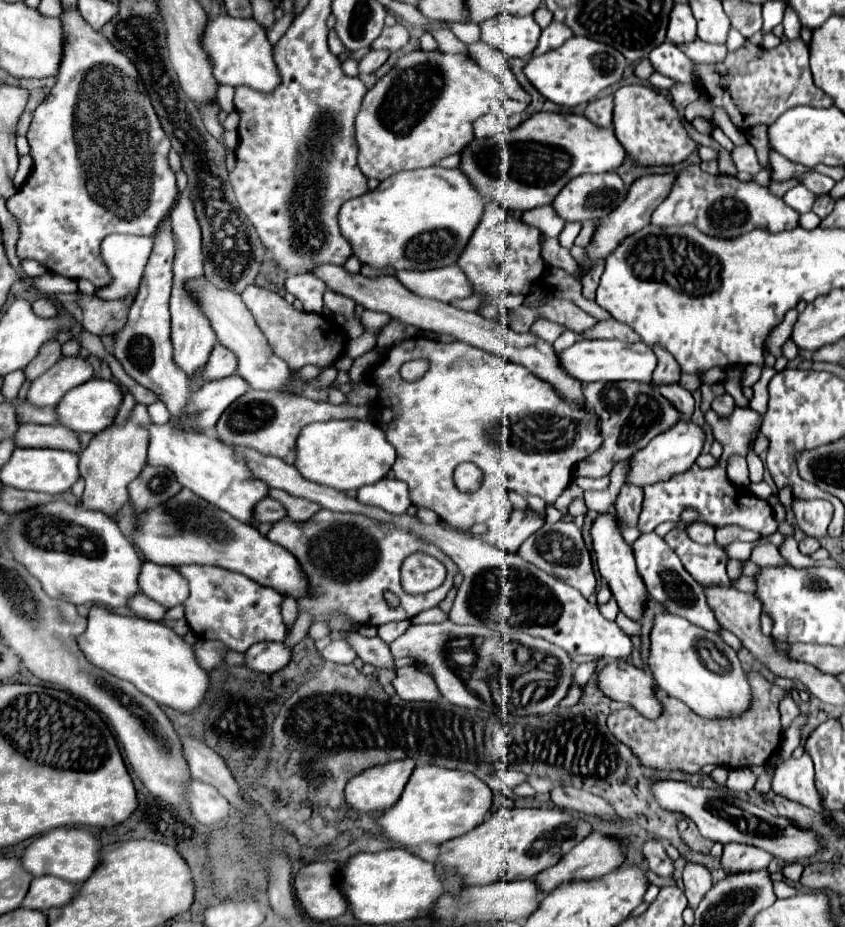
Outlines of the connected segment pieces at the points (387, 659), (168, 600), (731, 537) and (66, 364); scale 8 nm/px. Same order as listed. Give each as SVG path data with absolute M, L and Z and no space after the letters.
M348 632L346 640L356 650L356 654L362 658L364 664L372 664L376 668L386 668L386 670L398 670L394 656L390 652L390 646L384 640L380 640L378 636L364 638L364 636L358 636L356 632Z
M144 562L138 584L148 598L164 604L166 608L182 604L188 596L188 580L174 566Z
M718 528L716 530L716 544L726 548L728 544L736 542L736 540L744 540L744 542L758 542L760 534L749 532L743 528Z
M62 356L48 372L32 382L26 398L34 406L56 406L68 390L88 382L92 376L94 368L86 358Z

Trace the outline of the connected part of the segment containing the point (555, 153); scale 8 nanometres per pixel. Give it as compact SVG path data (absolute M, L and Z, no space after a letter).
M536 112L506 134L474 138L460 152L460 170L484 198L498 202L510 212L526 212L550 204L580 174L614 170L624 156L626 152L622 152L612 128L598 128L582 114Z

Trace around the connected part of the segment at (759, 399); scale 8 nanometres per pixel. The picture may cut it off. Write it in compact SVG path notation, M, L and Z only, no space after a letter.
M764 368L762 378L752 386L754 388L754 398L750 400L750 408L754 408L760 414L766 412L766 406L768 406L768 382L770 382L770 378L774 374L776 374L774 368Z

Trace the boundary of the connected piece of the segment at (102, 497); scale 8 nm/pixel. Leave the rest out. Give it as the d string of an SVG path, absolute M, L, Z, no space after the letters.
M136 404L122 426L108 426L106 430L94 434L86 450L80 454L80 474L86 480L86 490L82 496L82 506L90 510L100 510L112 516L128 500L128 484L140 474L146 464L148 450L148 426L152 424L144 404Z

